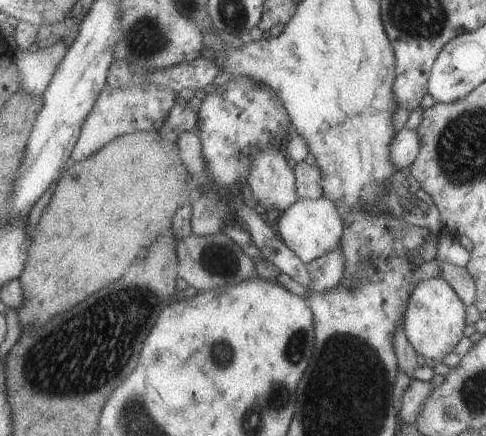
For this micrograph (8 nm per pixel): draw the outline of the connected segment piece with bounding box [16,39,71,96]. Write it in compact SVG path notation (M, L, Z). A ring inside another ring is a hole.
M63 39L50 48L39 48L36 52L18 46L16 62L22 70L22 91L32 96L45 95L70 49Z

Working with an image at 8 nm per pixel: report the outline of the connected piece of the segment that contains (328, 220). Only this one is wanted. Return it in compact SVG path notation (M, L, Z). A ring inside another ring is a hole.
M320 194L312 199L298 199L286 212L279 215L280 220L276 222L275 230L286 243L286 246L302 262L312 262L315 258L330 254L340 245L340 238L342 238L344 230L344 220L340 218L336 206L328 198L324 198Z

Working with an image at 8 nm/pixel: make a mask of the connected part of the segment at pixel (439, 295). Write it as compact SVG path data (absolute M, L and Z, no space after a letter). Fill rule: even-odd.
M441 277L424 278L414 287L408 298L404 314L404 332L418 354L441 363L442 358L453 352L463 337L466 326L466 306L460 300L452 286Z

